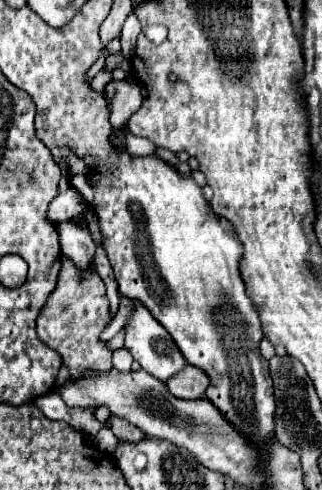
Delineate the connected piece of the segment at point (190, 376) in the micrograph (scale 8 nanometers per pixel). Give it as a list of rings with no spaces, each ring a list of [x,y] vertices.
[[[185,365],[185,369],[181,369],[173,377],[169,377],[165,381],[165,385],[173,397],[201,399],[209,385],[209,377],[205,377],[205,371],[201,371],[193,365]]]

